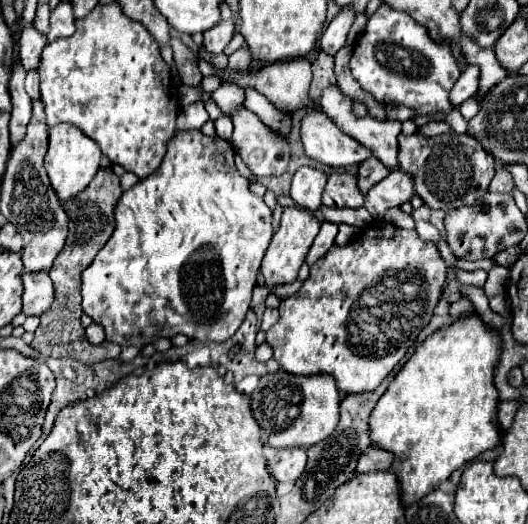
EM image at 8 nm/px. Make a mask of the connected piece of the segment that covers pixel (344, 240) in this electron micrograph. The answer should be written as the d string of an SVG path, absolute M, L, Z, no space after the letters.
M340 225L338 235L336 235L334 243L336 243L336 245L348 245L348 243L352 241L354 233L356 233L356 231L354 231L354 227L350 227L350 225Z

